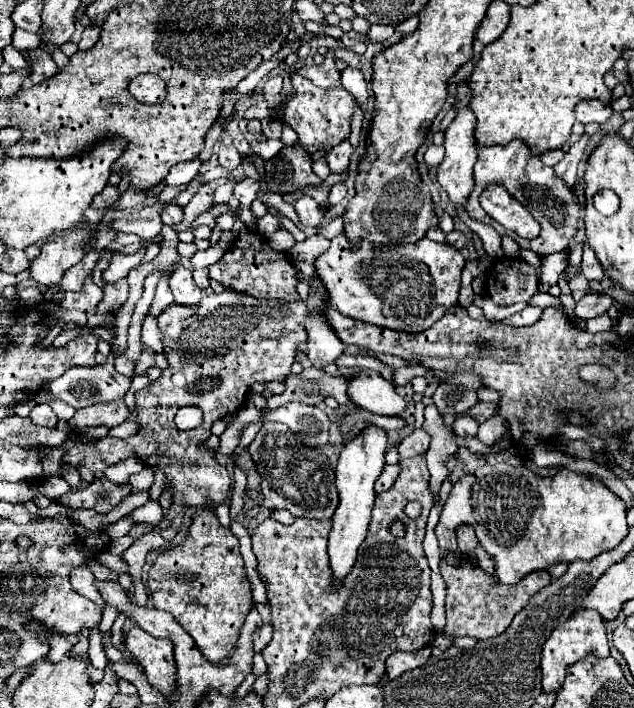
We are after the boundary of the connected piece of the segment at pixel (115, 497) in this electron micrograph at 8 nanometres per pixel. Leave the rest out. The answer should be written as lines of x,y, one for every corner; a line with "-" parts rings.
101,477
95,479
89,487
85,489
77,489
77,491
69,491
67,495
61,497
61,503
69,505
69,507
83,507
83,509
97,509
99,513
107,513
111,511
117,503
121,503
123,497
129,495
129,485
117,487
113,485
109,479

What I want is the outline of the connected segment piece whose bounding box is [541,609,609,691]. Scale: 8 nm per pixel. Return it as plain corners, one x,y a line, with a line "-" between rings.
581,609
581,611
575,611
563,625
553,629
553,633
543,643
543,651
541,651
543,691
557,691
563,685
565,669
589,653
593,653
597,657
607,657
609,655
609,641
605,635
603,617
597,611

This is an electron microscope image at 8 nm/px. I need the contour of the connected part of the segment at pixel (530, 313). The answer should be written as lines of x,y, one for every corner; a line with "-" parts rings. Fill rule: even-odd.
527,307
525,311
521,311
521,313
517,313
517,315
511,315
511,317
503,319
503,323
511,325
511,327
533,325
533,323
535,323
535,321
541,317
541,313
543,313
543,309
539,309
539,307

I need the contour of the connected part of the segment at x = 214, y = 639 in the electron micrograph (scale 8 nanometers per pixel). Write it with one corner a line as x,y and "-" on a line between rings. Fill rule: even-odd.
199,509
185,535
187,539
157,555
147,573
147,591
155,609
163,607
175,615
179,625
195,639
201,653
217,663
237,643
239,629
253,609
251,585
243,569
239,539
223,527
215,509

